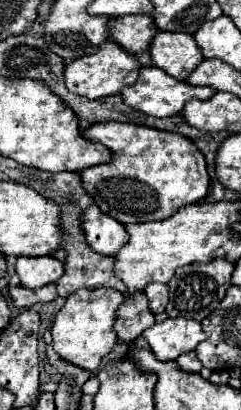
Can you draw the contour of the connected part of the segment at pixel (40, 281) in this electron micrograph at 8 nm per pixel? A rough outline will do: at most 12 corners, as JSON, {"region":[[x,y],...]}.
{"region":[[20,256],[24,288],[58,282],[64,264],[52,256]]}

